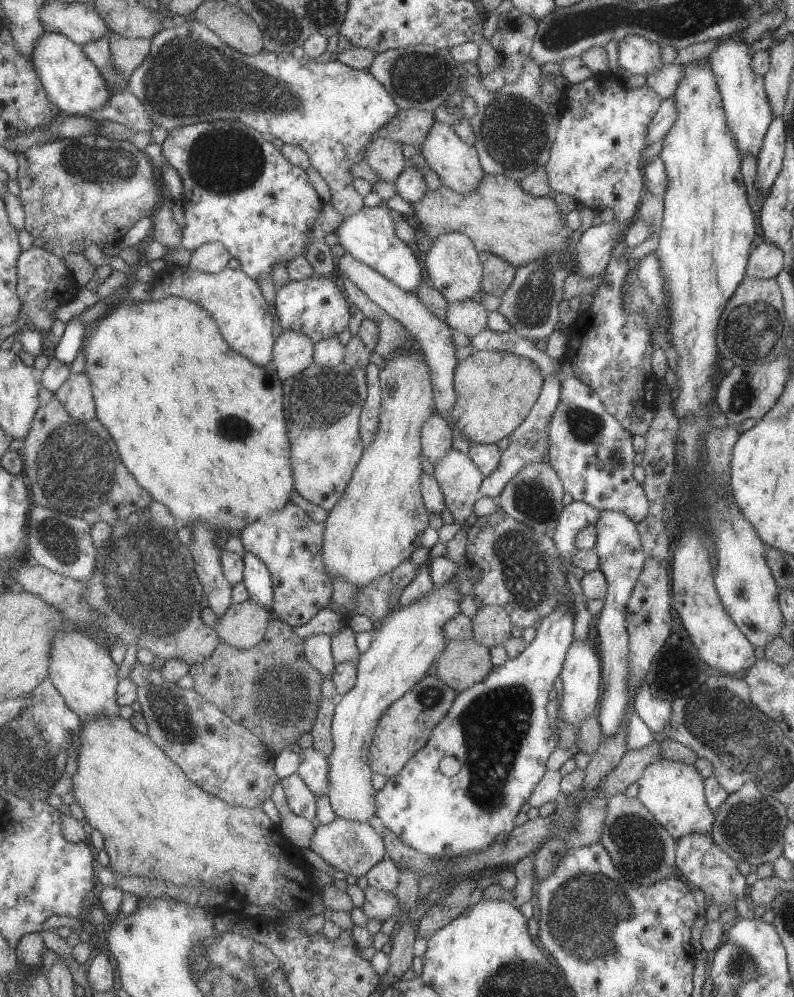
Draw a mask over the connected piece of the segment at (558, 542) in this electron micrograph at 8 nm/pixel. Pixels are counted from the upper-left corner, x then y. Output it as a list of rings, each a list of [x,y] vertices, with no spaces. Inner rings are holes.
[[[572,501],[563,506],[558,514],[558,519],[550,536],[562,560],[564,575],[570,571],[571,553],[576,549],[574,545],[575,535],[585,525],[594,524],[598,517],[598,510],[587,503]]]

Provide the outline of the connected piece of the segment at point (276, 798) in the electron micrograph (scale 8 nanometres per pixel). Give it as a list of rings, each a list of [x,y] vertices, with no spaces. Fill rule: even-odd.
[[[279,780],[274,784],[270,800],[278,811],[281,834],[298,850],[305,850],[310,845],[314,828],[311,822],[293,814],[287,806]]]

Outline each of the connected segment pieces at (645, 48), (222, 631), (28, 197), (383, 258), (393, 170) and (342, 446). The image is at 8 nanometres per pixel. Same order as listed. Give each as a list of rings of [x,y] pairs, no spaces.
[[[625,36],[617,42],[618,66],[631,74],[647,76],[663,66],[661,47],[640,36]]]
[[[247,599],[242,603],[232,602],[213,627],[219,642],[236,649],[248,649],[263,638],[272,616],[271,610]]]
[[[94,134],[77,139],[57,139],[20,152],[18,161],[20,194],[17,198],[25,210],[25,229],[60,257],[71,253],[83,254],[89,244],[97,244],[101,248],[107,244],[121,245],[125,234],[141,218],[152,219],[165,200],[159,169],[145,151],[131,141],[114,141]]]
[[[381,203],[376,207],[363,206],[354,215],[346,216],[335,232],[338,244],[359,262],[376,270],[397,287],[416,294],[416,287],[421,281],[421,261],[418,256],[413,255],[409,246],[395,235],[394,220],[389,215],[389,209],[385,203]]]
[[[371,139],[362,152],[368,165],[380,176],[381,181],[394,181],[406,167],[401,155],[401,144],[389,139]]]
[[[341,361],[331,368],[311,363],[301,372],[282,381],[283,412],[289,438],[289,462],[294,490],[309,502],[330,511],[341,498],[352,472],[360,459],[364,444],[359,434],[358,416],[366,399],[367,383],[364,368]]]

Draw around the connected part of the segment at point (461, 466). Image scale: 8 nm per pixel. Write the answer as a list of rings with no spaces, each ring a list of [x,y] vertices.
[[[451,450],[434,465],[437,481],[444,503],[455,520],[464,522],[473,512],[472,506],[482,497],[480,484],[484,476],[467,454]]]

